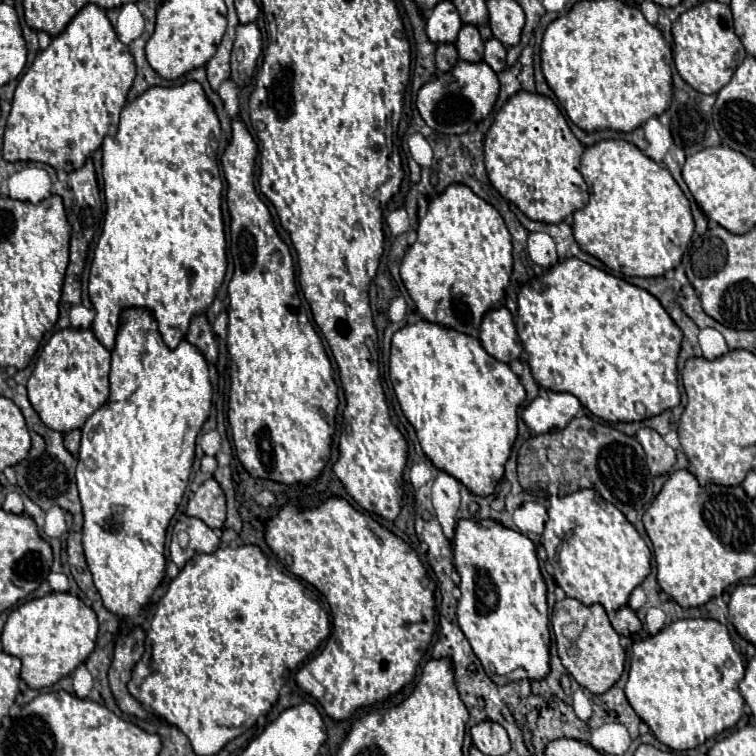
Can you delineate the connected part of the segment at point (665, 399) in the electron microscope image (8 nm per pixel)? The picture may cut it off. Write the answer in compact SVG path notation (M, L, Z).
M565 258L563 262L557 262L555 266L551 266L545 274L541 274L539 278L533 278L531 282L527 282L521 292L519 292L519 308L517 308L517 334L523 342L523 348L527 352L527 362L531 366L531 372L537 380L537 384L541 384L547 390L553 392L571 392L573 396L579 398L579 402L595 416L607 420L607 422L641 422L643 418L649 416L657 416L667 408L673 408L679 404L679 386L677 386L677 356L679 356L679 346L681 346L681 338L683 332L681 328L671 320L671 316L665 312L665 308L661 306L661 302L649 294L647 290L629 284L623 278L617 278L605 270L599 270L579 258Z

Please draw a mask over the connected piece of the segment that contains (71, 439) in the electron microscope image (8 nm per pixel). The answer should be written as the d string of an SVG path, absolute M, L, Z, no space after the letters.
M79 429L71 430L64 435L64 445L71 454L78 456L81 441L81 431Z

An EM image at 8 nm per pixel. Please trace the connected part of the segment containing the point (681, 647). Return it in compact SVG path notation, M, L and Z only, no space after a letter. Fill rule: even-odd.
M685 618L675 620L663 630L645 640L633 644L633 658L629 664L629 680L625 684L625 696L639 718L649 724L651 732L659 742L671 750L683 752L703 744L707 738L733 728L743 714L743 696L739 694L737 684L743 678L743 660L741 654L733 648L729 630L725 624L711 618Z

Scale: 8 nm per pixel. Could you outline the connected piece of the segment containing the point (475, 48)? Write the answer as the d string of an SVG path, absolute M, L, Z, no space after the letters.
M463 24L459 36L457 36L457 52L461 60L469 60L469 62L481 62L481 54L483 54L483 38L477 30L477 26L473 24Z

